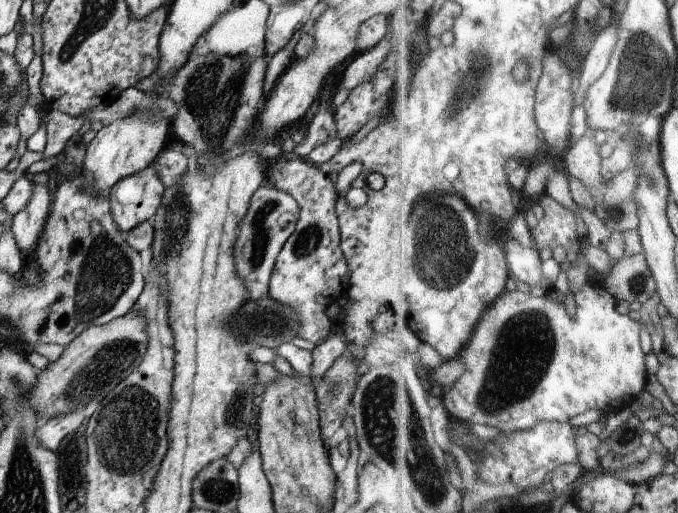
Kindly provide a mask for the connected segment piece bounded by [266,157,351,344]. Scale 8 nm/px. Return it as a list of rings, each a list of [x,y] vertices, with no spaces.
[[[303,157],[278,160],[276,164],[267,162],[266,182],[272,183],[275,189],[287,192],[292,198],[296,199],[299,206],[299,219],[295,229],[277,256],[271,274],[268,295],[279,303],[293,306],[301,318],[298,337],[318,344],[330,335],[331,319],[326,315],[327,308],[333,302],[338,302],[340,296],[348,293],[351,285],[349,283],[348,263],[341,249],[341,230],[337,215],[338,193],[330,177],[320,172],[310,160]]]

